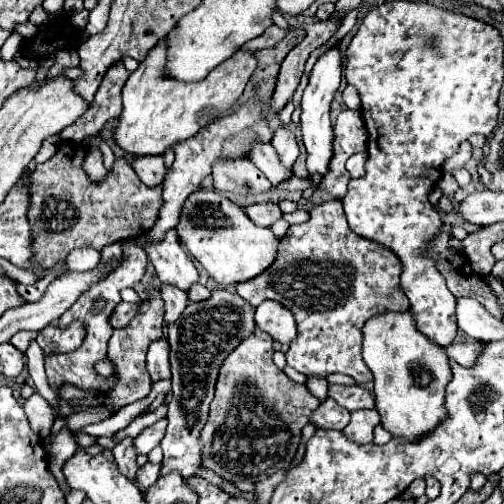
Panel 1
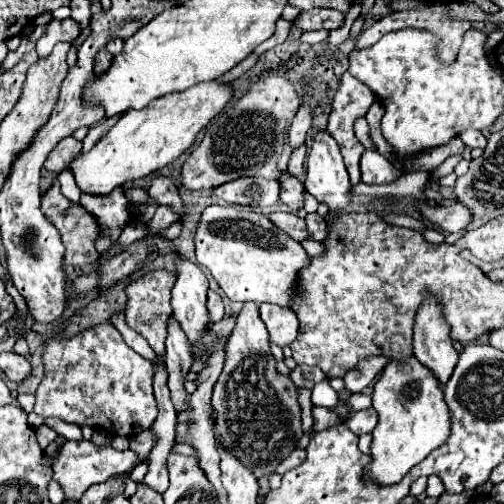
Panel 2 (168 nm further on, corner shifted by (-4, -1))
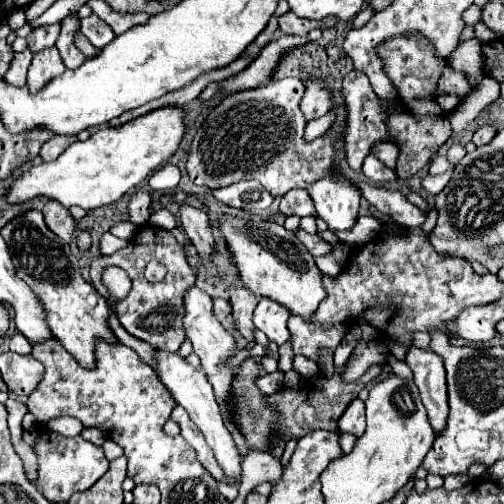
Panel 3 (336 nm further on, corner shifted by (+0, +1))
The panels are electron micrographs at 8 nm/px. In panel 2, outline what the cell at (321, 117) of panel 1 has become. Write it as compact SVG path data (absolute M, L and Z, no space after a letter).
M326 129L318 131L316 137L312 139L310 153L308 153L308 163L306 163L304 187L318 201L324 201L330 207L330 211L342 211L350 203L350 187L352 185L350 185L350 179L348 179L348 171L344 167L342 153L340 153L340 147L338 147L336 139L332 139L332 135Z

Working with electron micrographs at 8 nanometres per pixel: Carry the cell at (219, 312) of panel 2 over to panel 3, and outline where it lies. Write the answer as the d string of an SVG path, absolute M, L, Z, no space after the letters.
M214 299L214 313L216 317L222 321L224 317L228 317L232 313L232 305L228 299Z

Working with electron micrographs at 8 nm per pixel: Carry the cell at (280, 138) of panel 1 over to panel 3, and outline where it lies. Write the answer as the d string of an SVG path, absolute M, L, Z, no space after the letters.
M308 79L304 85L306 93L300 103L304 117L310 121L326 115L332 109L332 89L322 79Z

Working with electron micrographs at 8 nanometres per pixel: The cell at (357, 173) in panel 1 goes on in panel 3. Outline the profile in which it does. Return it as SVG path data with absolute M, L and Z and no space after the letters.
M368 155L364 165L362 165L362 173L374 181L374 183L388 183L388 181L396 181L396 173L392 169L388 169L378 157Z

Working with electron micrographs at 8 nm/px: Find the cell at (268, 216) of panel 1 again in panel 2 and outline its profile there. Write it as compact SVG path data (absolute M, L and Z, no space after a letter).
M276 211L276 213L270 213L268 215L272 223L276 223L278 229L282 229L284 233L288 233L292 239L296 241L302 241L308 237L308 231L306 231L306 223L304 219L300 219L296 213L284 213L284 211Z

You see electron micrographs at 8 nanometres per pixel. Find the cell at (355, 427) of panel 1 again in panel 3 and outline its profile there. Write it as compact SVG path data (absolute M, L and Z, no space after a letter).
M354 399L348 409L344 411L344 415L340 417L340 431L342 433L350 433L354 437L360 437L366 429L366 421L364 421L364 403L360 399Z

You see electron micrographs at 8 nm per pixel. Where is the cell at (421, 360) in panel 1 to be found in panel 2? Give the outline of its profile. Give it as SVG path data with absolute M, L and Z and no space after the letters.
M416 355L408 359L390 359L382 369L372 395L372 407L378 413L376 431L372 431L372 465L366 477L382 485L398 483L414 465L424 461L436 447L446 443L452 433L450 409L444 401L444 389L438 377L422 365Z

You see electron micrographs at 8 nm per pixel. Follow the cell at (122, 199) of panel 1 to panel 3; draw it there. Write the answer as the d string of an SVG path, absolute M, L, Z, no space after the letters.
M48 201L42 213L44 213L44 221L52 233L56 233L64 241L72 239L72 233L76 231L76 221L72 219L68 209L64 209L62 205L56 205L56 201Z

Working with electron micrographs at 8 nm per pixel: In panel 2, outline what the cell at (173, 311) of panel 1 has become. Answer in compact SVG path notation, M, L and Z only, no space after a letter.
M174 315L168 317L168 337L166 337L166 369L168 369L168 387L172 391L172 403L176 411L186 407L188 393L184 391L184 377L192 365L192 351L180 323Z

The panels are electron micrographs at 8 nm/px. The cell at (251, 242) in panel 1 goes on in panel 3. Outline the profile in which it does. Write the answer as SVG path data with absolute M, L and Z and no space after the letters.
M222 217L220 231L228 241L244 287L260 293L262 297L270 297L304 321L312 319L320 301L326 297L326 289L322 285L322 273L316 267L314 257L308 253L308 249L304 249L294 233L264 219L246 221L236 217Z

